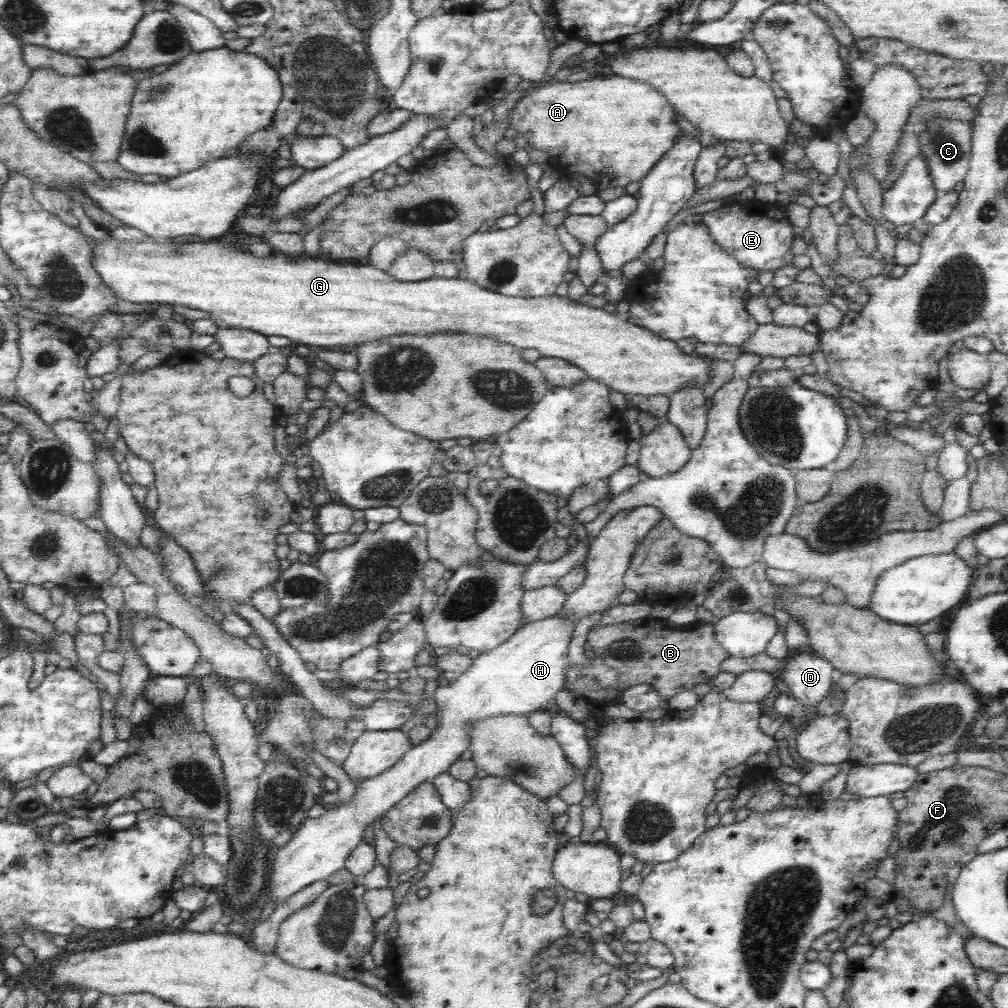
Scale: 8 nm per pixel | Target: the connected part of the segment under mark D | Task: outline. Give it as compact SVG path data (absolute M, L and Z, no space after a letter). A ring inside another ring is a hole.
M802 651L788 656L782 672L782 680L788 685L790 695L804 707L823 707L829 698L830 689L833 687L833 668L814 651Z

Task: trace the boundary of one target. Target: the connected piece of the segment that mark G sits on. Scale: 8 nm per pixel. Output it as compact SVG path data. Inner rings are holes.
M112 238L107 241L92 241L93 247L93 267L96 269L97 274L102 277L104 284L108 286L108 289L112 289L118 297L124 299L124 301L134 302L135 304L159 302L160 305L182 305L190 307L196 310L204 310L212 315L212 321L215 323L217 320L222 320L222 323L226 324L229 328L247 329L256 332L260 332L266 336L286 336L290 338L293 343L293 347L301 351L305 351L309 347L318 347L319 349L328 349L329 351L338 350L343 346L356 346L356 344L364 344L364 342L376 342L376 340L384 340L384 338L390 338L390 336L396 336L396 334L436 334L436 330L444 330L444 332L460 332L460 334L472 334L472 336L488 336L498 342L506 342L506 344L512 344L519 350L536 350L540 357L545 358L558 358L564 360L581 371L584 371L586 378L604 383L610 390L614 392L622 393L624 396L666 396L669 398L671 394L682 389L689 389L692 387L698 387L700 391L707 387L710 382L710 371L712 368L712 360L704 356L696 354L685 354L677 344L665 340L651 331L645 330L640 326L629 323L625 317L618 316L616 314L609 314L601 308L593 308L586 304L580 304L577 301L570 301L567 297L550 296L542 298L521 298L510 297L490 290L485 290L476 283L472 283L468 280L460 280L457 278L430 278L421 282L400 282L388 274L386 271L377 269L370 264L348 266L334 263L326 263L325 261L316 260L313 257L301 257L296 259L290 259L288 257L282 258L282 255L269 257L256 257L246 251L243 246L239 245L225 245L221 243L200 242L200 243L188 243L178 245L171 243L170 241L158 242L152 241L130 241L120 242Z

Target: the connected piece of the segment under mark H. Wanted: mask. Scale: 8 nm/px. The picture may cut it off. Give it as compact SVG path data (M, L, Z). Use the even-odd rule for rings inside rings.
M556 612L554 616L532 620L522 625L506 642L490 649L473 659L472 666L464 671L457 680L451 681L448 685L438 685L434 692L434 698L439 708L438 729L431 732L430 738L418 746L414 745L412 750L404 754L404 758L395 766L386 770L382 775L371 777L362 782L360 788L356 789L356 796L352 804L338 804L338 808L328 810L322 818L308 818L300 826L300 829L293 832L290 841L276 852L272 866L268 869L268 903L280 908L286 904L294 894L300 892L308 885L318 880L327 880L335 872L345 866L347 858L356 846L363 840L363 829L372 824L373 820L380 820L381 817L394 806L399 804L417 785L423 781L432 782L442 772L459 760L464 750L468 748L468 735L464 731L464 724L474 722L484 716L506 716L518 715L529 716L532 713L544 710L553 710L555 696L564 690L566 675L569 666L569 644L574 636L575 626L580 618L569 616L565 612Z

